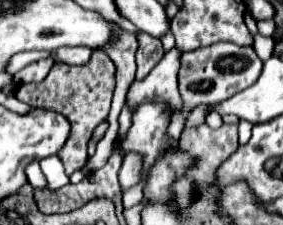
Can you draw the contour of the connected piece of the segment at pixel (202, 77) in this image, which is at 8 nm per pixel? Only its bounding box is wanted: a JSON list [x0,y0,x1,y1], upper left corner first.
[169,43,261,139]

